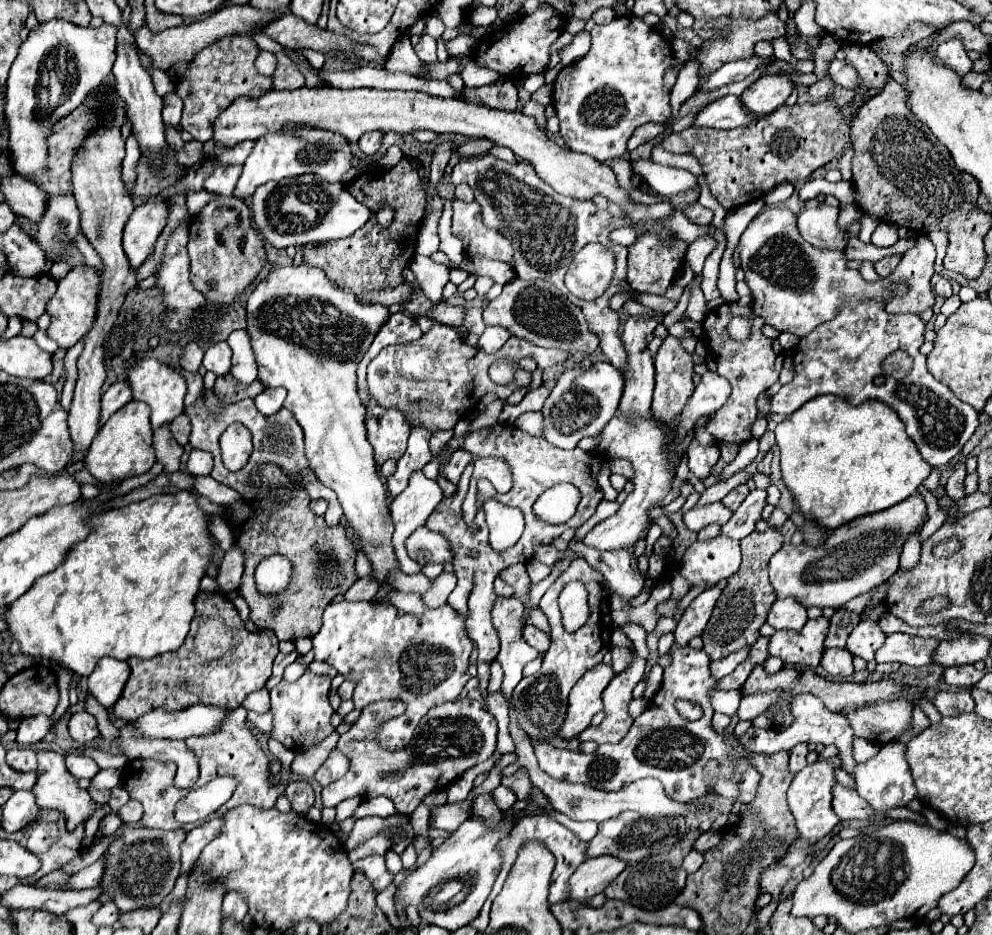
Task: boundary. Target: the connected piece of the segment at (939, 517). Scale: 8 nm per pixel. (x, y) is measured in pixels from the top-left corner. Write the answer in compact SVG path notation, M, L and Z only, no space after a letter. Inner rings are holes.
M920 486L920 492L924 494L924 500L926 500L926 504L928 504L928 522L926 522L926 524L922 526L922 530L920 530L920 542L924 542L924 540L928 540L928 538L944 524L946 514L944 514L944 510L938 506L934 494L930 494L930 492L928 492L926 488L922 488L922 486Z

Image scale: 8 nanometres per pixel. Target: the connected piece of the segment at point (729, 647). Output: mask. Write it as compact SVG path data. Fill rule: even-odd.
M770 528L762 534L752 532L750 536L742 538L740 544L742 544L742 564L738 572L728 578L728 584L716 602L712 618L702 632L704 652L710 656L710 660L720 660L742 646L752 646L758 640L760 626L766 622L770 606L776 600L774 588L768 580L768 560L772 558L774 552L782 548L784 544L782 532L776 528Z

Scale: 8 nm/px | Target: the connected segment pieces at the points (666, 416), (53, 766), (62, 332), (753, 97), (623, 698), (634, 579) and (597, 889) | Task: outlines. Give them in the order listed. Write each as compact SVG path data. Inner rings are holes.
M674 336L664 338L654 364L656 364L656 388L654 388L654 400L652 400L652 414L670 424L680 414L680 408L684 408L688 396L692 394L694 364L692 364L690 354L682 348L680 338L674 338Z
M38 750L38 772L40 772L40 780L36 782L36 788L32 788L32 792L36 794L38 806L62 812L66 816L66 822L68 822L70 830L76 828L78 824L84 824L86 820L90 820L92 814L102 808L98 802L92 800L88 790L82 790L78 786L76 778L68 772L62 754L48 752L48 750Z
M76 266L72 268L62 280L58 280L58 290L56 296L48 302L46 312L52 316L52 324L48 328L48 336L56 340L62 348L72 348L78 340L90 332L96 312L98 312L98 296L100 296L100 282L102 278L94 268L88 266Z
M764 74L740 96L752 114L770 114L792 94L792 80L786 74Z
M632 650L632 662L628 664L628 668L624 672L616 674L614 680L608 684L608 688L602 694L606 718L602 720L600 726L588 726L578 736L580 742L592 740L600 745L607 742L618 742L624 738L624 734L632 726L632 718L628 714L628 702L632 700L634 686L644 676L644 668L646 668L646 660L640 658Z
M570 542L570 550L578 552L592 568L602 572L612 592L618 592L624 600L632 600L642 592L644 578L638 574L636 556L630 548L600 552L594 548L584 548L582 542Z
M616 856L588 858L570 878L570 900L586 902L590 896L604 892L604 888L626 868L626 862Z

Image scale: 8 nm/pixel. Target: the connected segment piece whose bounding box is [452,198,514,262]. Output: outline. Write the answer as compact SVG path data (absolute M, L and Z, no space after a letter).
M452 200L452 234L464 242L464 252L470 258L484 256L500 262L510 262L514 246L498 230L488 228L482 222L482 208L474 202Z

